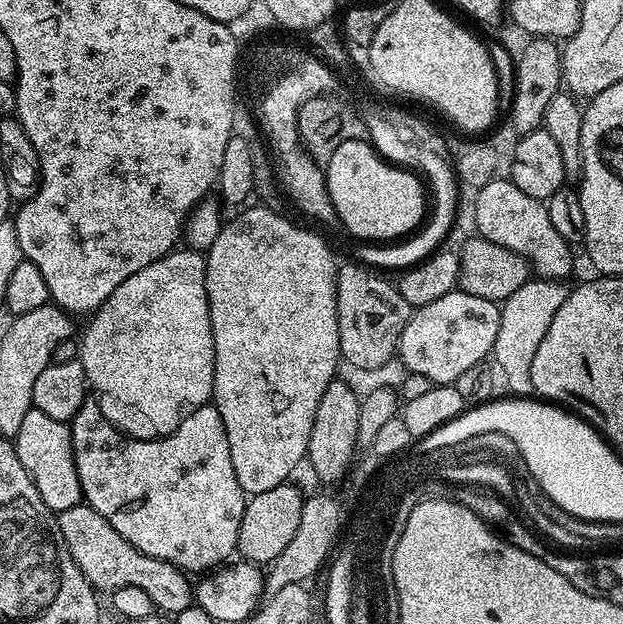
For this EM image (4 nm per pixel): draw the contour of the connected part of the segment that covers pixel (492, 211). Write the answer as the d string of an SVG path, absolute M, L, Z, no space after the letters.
M497 176L483 186L481 190L475 191L474 197L476 197L476 203L472 206L472 218L476 221L475 233L481 238L490 240L494 244L502 244L502 248L510 248L510 252L518 252L518 256L522 256L528 261L531 273L540 280L568 280L568 277L572 274L572 250L573 247L566 240L562 240L560 233L554 228L554 224L550 220L550 212L547 205L541 199L534 196L526 196L526 192L522 192L522 188L518 188L507 177Z

